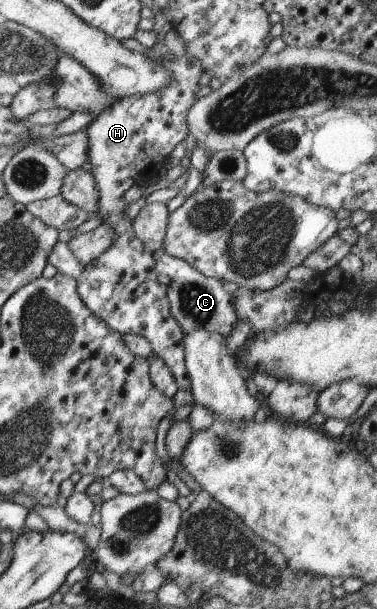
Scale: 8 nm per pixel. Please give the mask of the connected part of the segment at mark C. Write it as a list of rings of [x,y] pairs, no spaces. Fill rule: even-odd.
[[[162,249],[154,253],[154,259],[155,270],[169,278],[165,288],[169,311],[183,334],[190,334],[193,330],[203,328],[206,332],[216,332],[226,338],[232,332],[232,326],[236,324],[236,314],[232,308],[232,293],[223,289],[222,282],[200,274],[194,267],[168,256]]]

